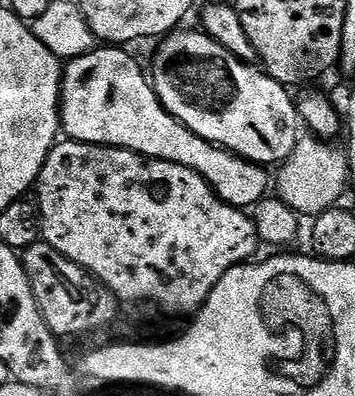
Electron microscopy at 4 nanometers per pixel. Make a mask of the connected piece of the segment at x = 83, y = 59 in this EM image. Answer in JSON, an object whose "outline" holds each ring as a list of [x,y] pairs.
{"outline":[[[96,46],[88,54],[69,61],[62,69],[60,128],[71,140],[82,144],[106,144],[126,148],[151,160],[163,160],[198,172],[225,204],[243,210],[253,209],[266,199],[272,176],[263,165],[253,164],[219,144],[200,138],[184,126],[160,102],[154,85],[122,46]]]}

